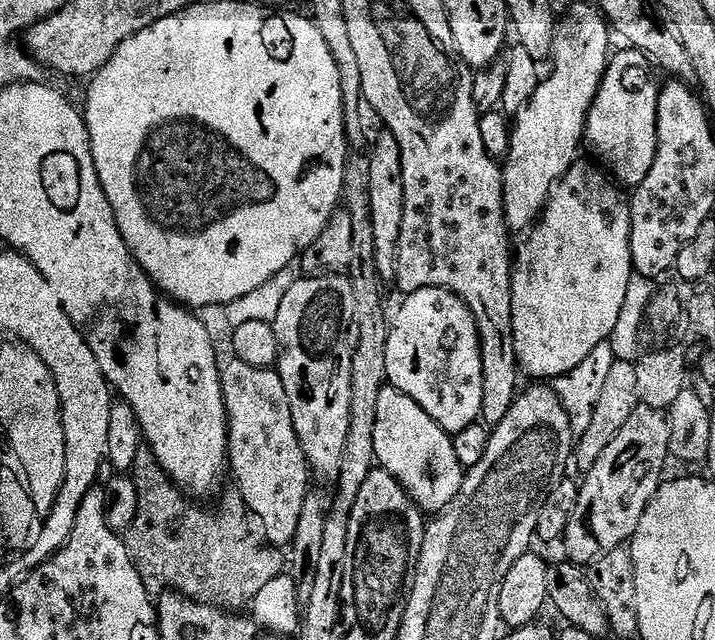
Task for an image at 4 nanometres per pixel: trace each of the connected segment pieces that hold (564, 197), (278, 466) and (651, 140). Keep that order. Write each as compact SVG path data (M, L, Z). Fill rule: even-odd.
M577 162L570 166L568 173L553 186L552 193L548 195L548 203L544 205L544 211L527 233L528 241L521 246L520 252L518 248L518 259L515 261L512 273L512 349L516 352L519 371L523 375L525 372L526 375L533 376L532 380L536 382L552 382L557 377L566 375L568 371L582 365L596 346L611 337L614 326L618 326L618 314L622 314L622 302L626 302L626 286L630 284L634 275L630 250L632 205L629 197L627 195L624 197L625 193L610 179L609 173L593 164Z
M235 358L229 359L229 364L225 363L220 369L220 381L222 382L222 394L224 395L224 405L228 411L228 467L230 476L236 479L236 484L240 487L239 499L242 501L249 513L264 527L264 536L269 545L275 549L284 550L291 545L295 538L295 531L298 530L299 518L302 515L303 502L310 493L308 478L310 479L310 467L307 458L304 456L302 446L299 444L298 434L295 433L294 418L291 417L289 399L286 398L286 386L282 386L282 378L279 371L271 368L255 368L246 366L246 362Z
M635 50L624 51L628 52L620 52L617 56L615 53L609 59L607 70L604 71L600 89L594 98L592 109L588 112L586 144L587 147L589 144L600 155L599 163L611 173L617 185L628 190L635 190L646 178L656 157L656 106L660 97L660 88L652 77L654 75L652 64L644 54Z

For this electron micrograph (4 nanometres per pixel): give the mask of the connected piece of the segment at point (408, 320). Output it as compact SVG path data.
M423 288L403 299L404 305L388 329L387 383L414 398L444 432L462 432L481 419L484 371L476 319L447 288Z

